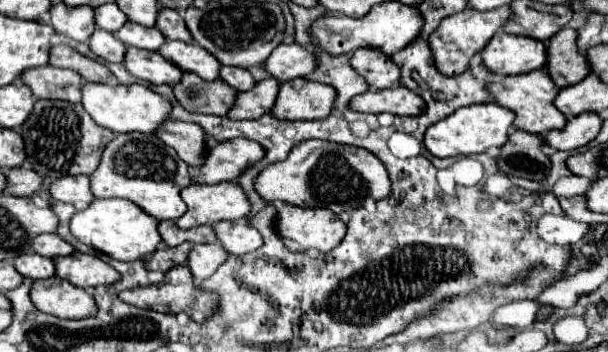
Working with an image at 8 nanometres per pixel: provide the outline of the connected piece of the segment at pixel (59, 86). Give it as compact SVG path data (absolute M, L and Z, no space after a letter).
M39 66L25 70L19 80L31 88L37 100L69 100L81 102L81 86L83 78L73 70L53 68L53 66Z

